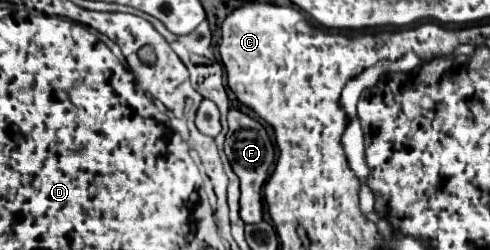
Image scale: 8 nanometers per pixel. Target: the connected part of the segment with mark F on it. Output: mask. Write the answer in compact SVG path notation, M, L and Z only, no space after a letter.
M230 109L228 113L228 135L226 135L226 143L224 143L224 153L230 159L230 165L234 169L234 173L240 177L240 189L242 189L242 197L240 197L240 217L244 223L260 223L262 221L262 187L268 179L268 171L274 163L274 145L268 137L266 127L252 119L250 115L242 113L240 109Z

